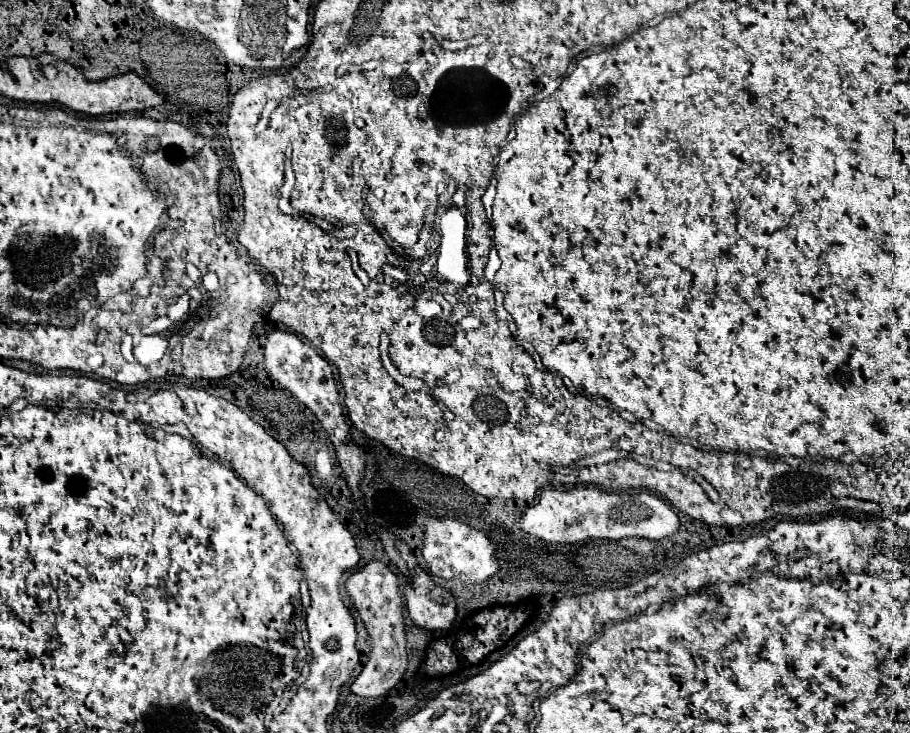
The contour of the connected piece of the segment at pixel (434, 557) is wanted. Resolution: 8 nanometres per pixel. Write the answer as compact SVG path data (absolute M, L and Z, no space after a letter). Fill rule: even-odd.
M429 517L425 521L425 539L423 539L423 557L427 561L427 567L431 575L441 579L461 579L463 583L481 583L487 581L497 569L499 561L495 557L495 547L489 543L487 535L483 531L469 529L469 525L463 525L455 519L433 519Z

